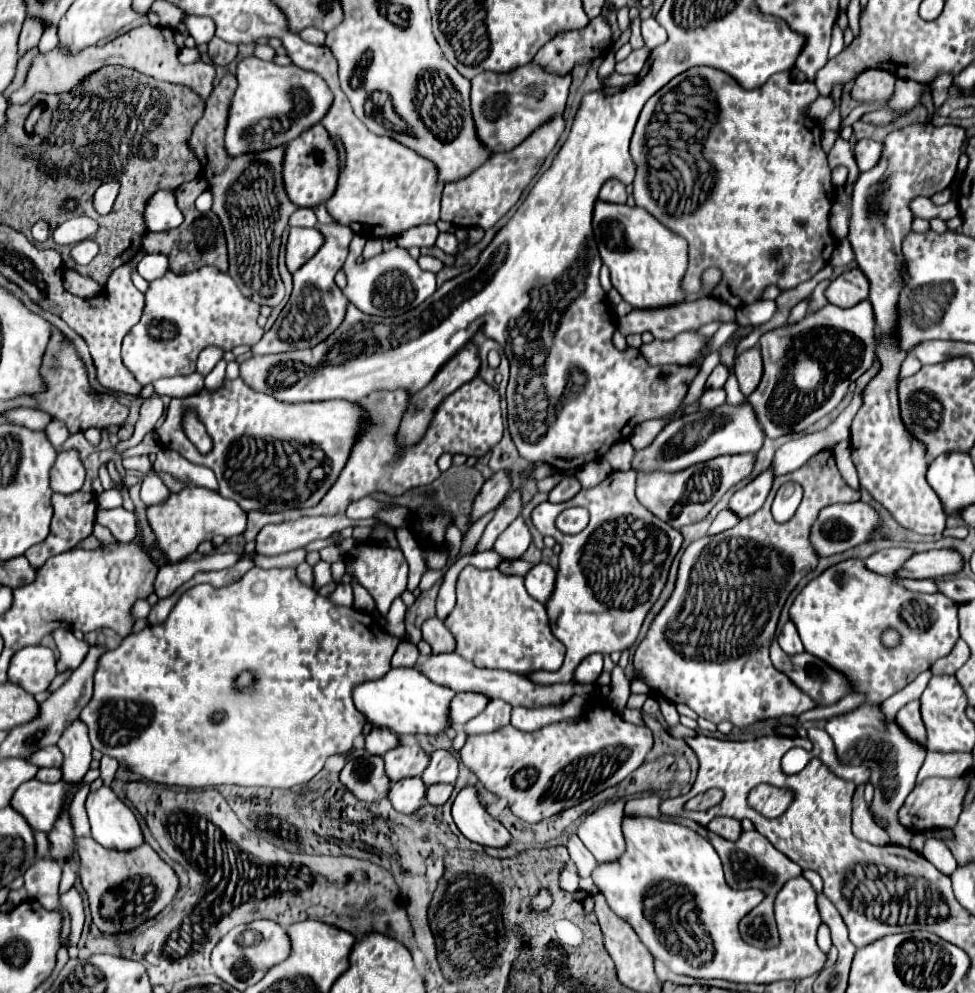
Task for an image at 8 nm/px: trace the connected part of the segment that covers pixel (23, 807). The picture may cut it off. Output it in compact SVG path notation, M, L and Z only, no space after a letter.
M90 769L77 785L65 781L41 783L39 779L31 779L15 791L11 799L11 807L21 815L25 815L27 823L35 831L47 833L49 829L53 829L53 823L57 823L61 811L69 807L79 787L91 785L99 777L99 769Z

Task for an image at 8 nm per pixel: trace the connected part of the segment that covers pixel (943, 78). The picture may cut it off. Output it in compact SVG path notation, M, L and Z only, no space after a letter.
M939 75L931 87L933 87L933 103L934 105L941 105L945 99L947 99L947 89L951 85L953 77L951 75Z

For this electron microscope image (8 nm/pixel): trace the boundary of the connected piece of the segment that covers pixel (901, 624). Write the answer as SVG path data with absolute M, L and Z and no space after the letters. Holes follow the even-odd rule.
M845 559L825 569L813 581L809 581L795 597L789 609L789 619L795 623L799 637L805 645L805 651L817 655L833 669L843 671L851 679L853 689L865 693L869 703L881 703L883 699L891 697L895 691L911 683L921 671L927 671L937 659L949 655L955 641L959 639L957 603L953 603L941 593L923 595L907 591L895 585L889 577L869 571L861 559ZM887 627L897 629L903 637L901 643L893 649L885 649L879 639Z

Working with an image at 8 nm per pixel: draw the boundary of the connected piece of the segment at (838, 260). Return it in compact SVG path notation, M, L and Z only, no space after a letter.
M847 239L839 241L837 243L837 249L833 251L833 257L831 257L831 265L839 265L839 267L849 267L853 261L853 251L851 251L851 245Z

